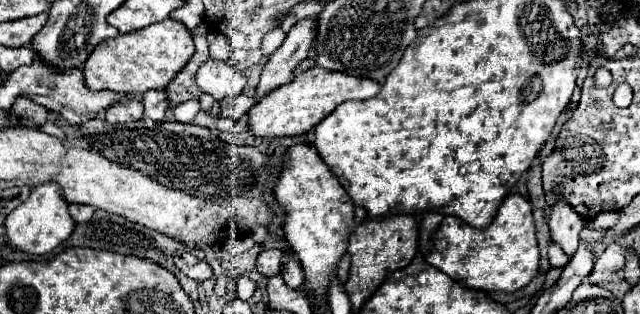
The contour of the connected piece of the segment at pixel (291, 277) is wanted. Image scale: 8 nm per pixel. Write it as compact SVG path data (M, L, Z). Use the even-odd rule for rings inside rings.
M295 260L285 262L281 274L283 274L283 280L285 280L285 284L287 284L289 288L299 290L299 286L303 284L303 268L301 268L299 262L295 262Z

